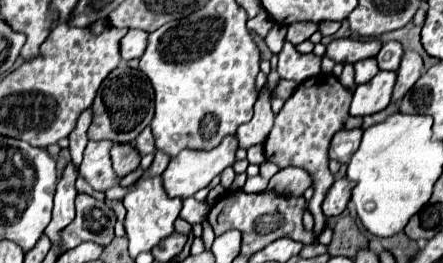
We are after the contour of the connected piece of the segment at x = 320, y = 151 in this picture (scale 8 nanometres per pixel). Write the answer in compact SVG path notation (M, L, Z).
M319 73L307 81L303 81L291 99L283 105L283 109L275 117L275 125L265 141L265 159L275 163L277 167L287 167L295 165L305 169L311 179L313 179L313 197L309 199L307 207L315 219L315 241L313 245L319 243L319 235L325 229L325 215L321 211L321 203L331 189L335 177L329 171L329 145L331 139L337 131L345 127L345 119L349 117L349 103L351 103L351 89L343 87L339 79L331 73Z

